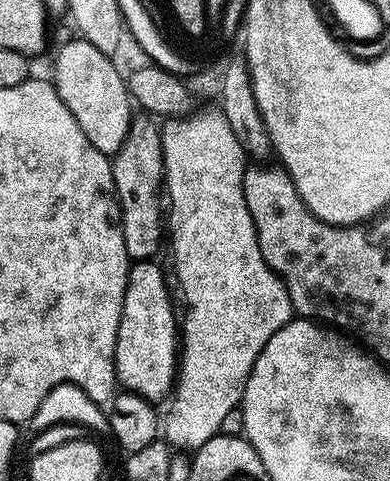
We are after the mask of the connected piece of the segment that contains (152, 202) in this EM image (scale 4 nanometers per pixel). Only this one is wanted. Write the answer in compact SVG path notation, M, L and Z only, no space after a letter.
M131 117L128 136L124 136L124 144L120 144L118 151L112 155L116 210L119 215L122 213L120 229L124 248L134 262L153 259L163 249L162 230L164 234L164 198L158 195L158 189L163 189L166 172L162 132L153 117L141 117Z

